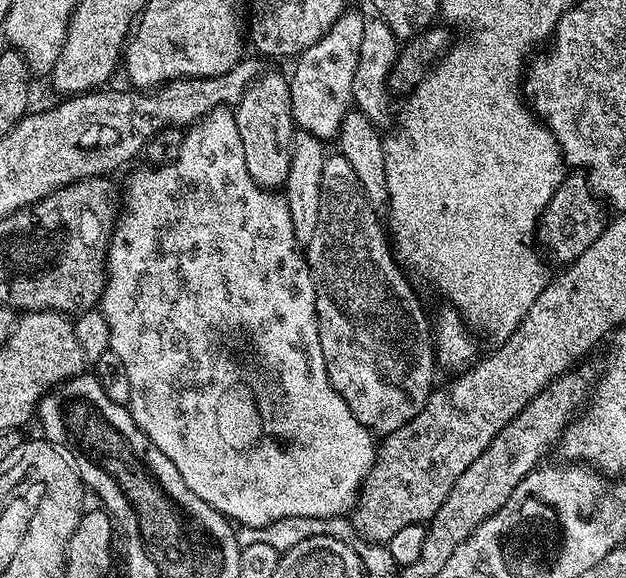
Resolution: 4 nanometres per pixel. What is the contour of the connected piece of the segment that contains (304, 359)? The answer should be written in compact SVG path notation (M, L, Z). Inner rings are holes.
M230 107L215 109L210 115L204 116L198 124L190 125L183 133L181 154L177 154L174 162L160 166L142 167L136 172L129 173L127 185L121 188L121 213L116 219L115 229L111 231L111 241L107 247L107 285L101 301L101 311L109 328L109 338L111 339L110 351L115 352L117 358L121 358L121 362L125 366L125 374L129 374L129 394L131 395L129 411L135 424L150 438L153 446L157 446L157 450L161 450L161 454L165 454L165 458L169 458L169 462L173 462L173 466L177 466L177 474L181 474L181 478L185 478L185 486L189 486L189 490L193 490L193 494L197 494L197 498L201 498L201 502L213 506L220 517L228 516L228 518L223 517L228 521L236 520L237 523L244 524L247 528L267 528L270 524L277 523L278 520L327 520L330 516L341 515L343 511L346 513L356 497L363 479L367 476L367 471L375 461L377 444L376 441L371 441L374 440L372 432L365 426L361 426L357 422L357 418L353 418L349 406L345 406L345 402L333 390L327 377L325 354L321 354L321 342L319 341L319 319L315 313L315 280L311 277L311 267L307 265L301 245L295 241L293 218L289 218L286 195L275 190L259 188L257 182L253 182L253 178L249 178L249 170L245 170L245 150L241 150L241 134L237 134L235 113Z

